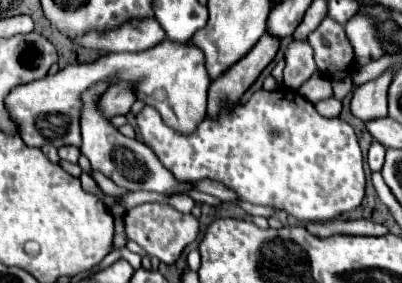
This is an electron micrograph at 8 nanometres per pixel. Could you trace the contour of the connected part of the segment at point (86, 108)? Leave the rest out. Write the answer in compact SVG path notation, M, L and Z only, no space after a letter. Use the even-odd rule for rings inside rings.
M98 82L96 86L88 88L82 94L82 112L80 112L80 132L82 132L82 146L80 152L90 160L94 170L100 170L104 176L108 176L114 184L134 192L134 190L154 190L154 192L170 192L174 194L178 182L172 178L170 170L164 170L162 162L144 146L140 140L130 140L118 132L110 124L108 118L104 118L100 110L100 98L108 90L108 82Z

